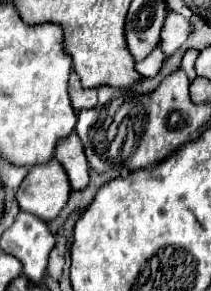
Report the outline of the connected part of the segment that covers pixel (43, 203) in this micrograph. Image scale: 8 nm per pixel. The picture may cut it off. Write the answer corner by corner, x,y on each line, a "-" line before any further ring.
53,157
47,163
31,167
17,191
17,201
21,211
33,213
43,221
51,221
67,203
69,193
71,185
67,181
67,173
63,173
63,165

